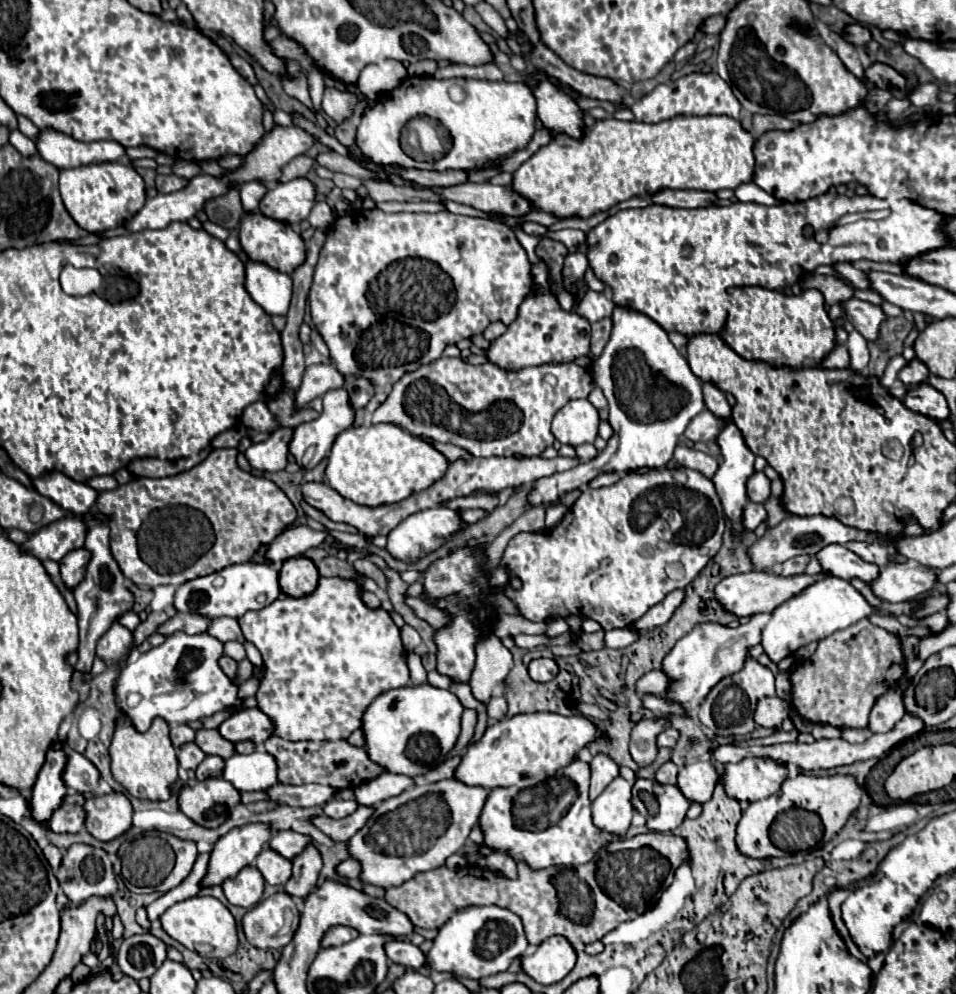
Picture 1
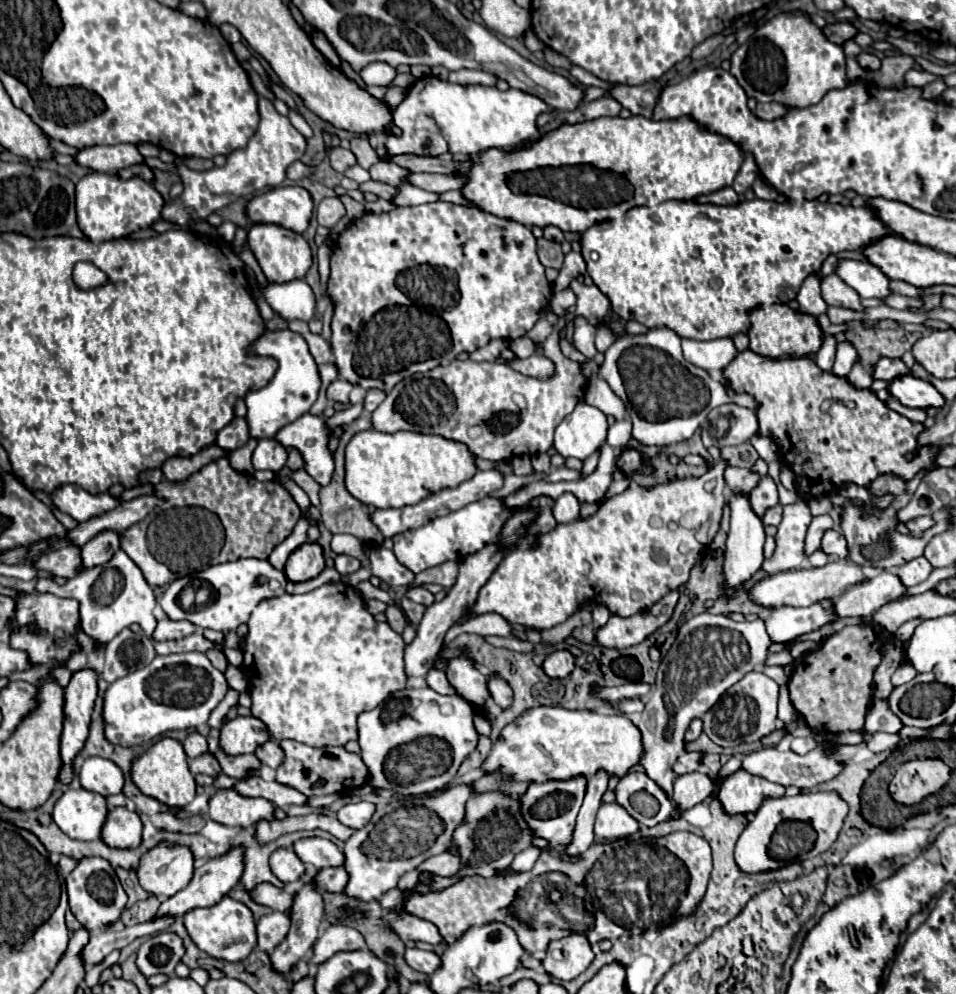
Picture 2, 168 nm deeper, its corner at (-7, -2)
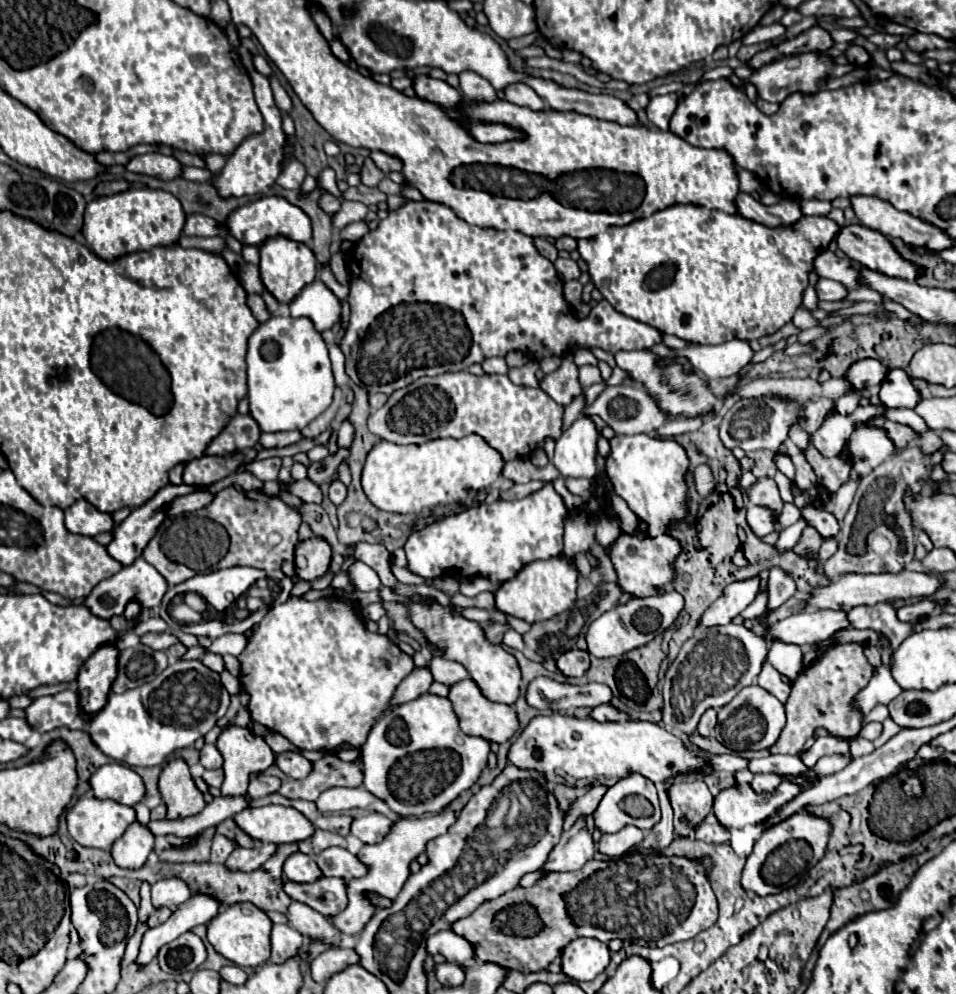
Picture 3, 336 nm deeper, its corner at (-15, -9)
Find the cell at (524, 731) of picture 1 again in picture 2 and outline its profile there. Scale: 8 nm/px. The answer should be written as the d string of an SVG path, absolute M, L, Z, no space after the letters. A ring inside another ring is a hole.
M534 707L524 711L518 719L514 719L510 725L506 725L494 743L486 763L482 765L484 771L496 771L500 769L506 775L512 775L518 781L550 781L550 779L572 779L572 777L592 777L600 769L604 769L610 775L622 777L628 773L630 767L638 765L644 757L644 745L642 745L642 733L640 729L622 713L614 715L602 715L594 711L568 711L564 707Z

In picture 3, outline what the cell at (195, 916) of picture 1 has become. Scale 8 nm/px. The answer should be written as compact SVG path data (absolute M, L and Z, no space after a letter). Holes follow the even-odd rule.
M242 902L242 904L226 906L226 908L222 908L222 912L218 912L208 922L206 928L208 928L208 932L206 932L208 942L214 946L214 950L240 968L256 968L270 958L270 928L272 928L272 922L254 904Z

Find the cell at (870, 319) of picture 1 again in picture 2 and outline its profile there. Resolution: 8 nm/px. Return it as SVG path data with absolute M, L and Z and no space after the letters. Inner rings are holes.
M826 275L822 277L822 299L828 305L836 305L836 307L848 307L848 309L856 309L860 311L860 295L848 287L838 275Z

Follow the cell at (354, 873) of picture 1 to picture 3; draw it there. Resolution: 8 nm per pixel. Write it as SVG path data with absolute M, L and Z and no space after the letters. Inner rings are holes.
M322 876L310 884L292 884L286 882L284 890L296 902L308 904L318 910L322 916L336 916L346 908L346 880L342 878L326 878Z

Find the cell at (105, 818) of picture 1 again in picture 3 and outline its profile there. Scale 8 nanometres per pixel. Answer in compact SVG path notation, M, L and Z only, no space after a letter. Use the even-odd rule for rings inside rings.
M132 822L112 844L112 858L120 868L140 868L154 848L154 834L140 822Z

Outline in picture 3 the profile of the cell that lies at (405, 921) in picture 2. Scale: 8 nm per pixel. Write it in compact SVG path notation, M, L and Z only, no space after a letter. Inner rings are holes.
M440 930L426 940L428 954L442 954L448 962L462 964L474 956L472 944L468 944L462 936L456 936L452 930Z

